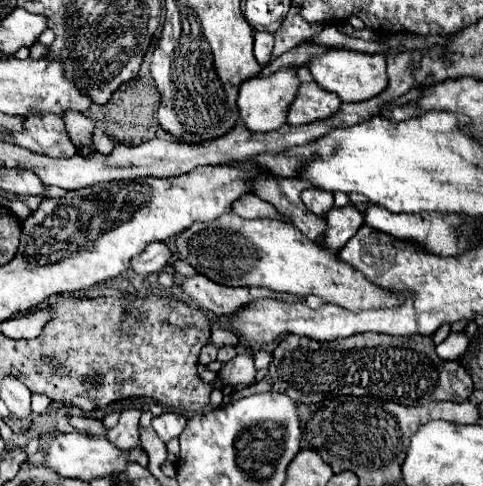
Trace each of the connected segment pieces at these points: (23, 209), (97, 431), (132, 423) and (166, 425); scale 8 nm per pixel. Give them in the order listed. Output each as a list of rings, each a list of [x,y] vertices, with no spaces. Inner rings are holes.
[[[7,197],[7,203],[9,203],[9,209],[19,217],[19,219],[27,219],[31,215],[31,209],[25,201],[21,201],[19,197]]]
[[[71,417],[69,421],[71,421],[71,425],[73,425],[75,429],[85,431],[85,433],[89,433],[89,435],[103,435],[103,433],[107,431],[107,429],[101,425],[101,421],[97,421],[97,419],[87,419],[87,417]]]
[[[137,409],[123,411],[119,417],[119,423],[113,429],[109,429],[103,437],[123,453],[141,449],[141,441],[139,441],[140,415],[141,411]]]
[[[163,413],[161,417],[153,419],[153,429],[157,431],[157,435],[161,437],[163,443],[167,443],[173,437],[179,437],[181,431],[185,429],[185,425],[187,425],[187,419],[177,413]]]

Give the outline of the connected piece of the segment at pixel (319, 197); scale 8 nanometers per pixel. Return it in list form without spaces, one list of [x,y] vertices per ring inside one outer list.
[[[315,187],[305,189],[301,197],[303,197],[305,207],[309,207],[309,211],[313,211],[315,215],[325,215],[333,207],[333,193],[317,191]]]

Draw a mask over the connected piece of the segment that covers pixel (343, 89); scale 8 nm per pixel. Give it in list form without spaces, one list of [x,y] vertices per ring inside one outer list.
[[[327,49],[321,55],[313,55],[309,61],[309,71],[317,85],[323,89],[337,93],[341,101],[367,101],[379,95],[385,89],[387,75],[385,75],[385,55],[375,53],[359,53],[351,49]]]

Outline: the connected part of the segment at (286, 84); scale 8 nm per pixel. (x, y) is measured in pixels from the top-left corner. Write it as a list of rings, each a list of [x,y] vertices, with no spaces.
[[[281,69],[275,71],[269,77],[253,77],[241,83],[237,107],[239,107],[239,121],[251,131],[251,133],[267,133],[275,131],[285,123],[285,115],[289,109],[289,103],[293,101],[293,95],[297,93],[299,79],[295,75],[295,69]]]

